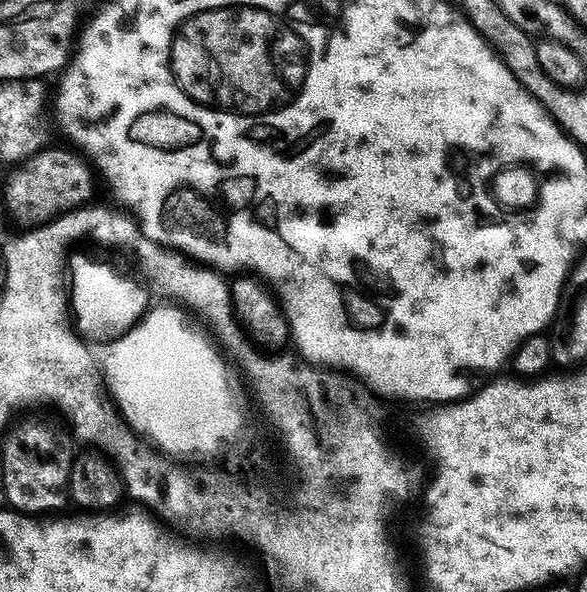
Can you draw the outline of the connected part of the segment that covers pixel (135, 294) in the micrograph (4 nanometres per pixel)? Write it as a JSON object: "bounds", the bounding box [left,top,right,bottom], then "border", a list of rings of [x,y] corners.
{"bounds":[69,255,145,346],"border":[[[75,255],[69,260],[69,308],[78,335],[84,341],[96,340],[102,346],[119,339],[145,312],[143,292],[133,277],[122,276],[103,260]]]}

